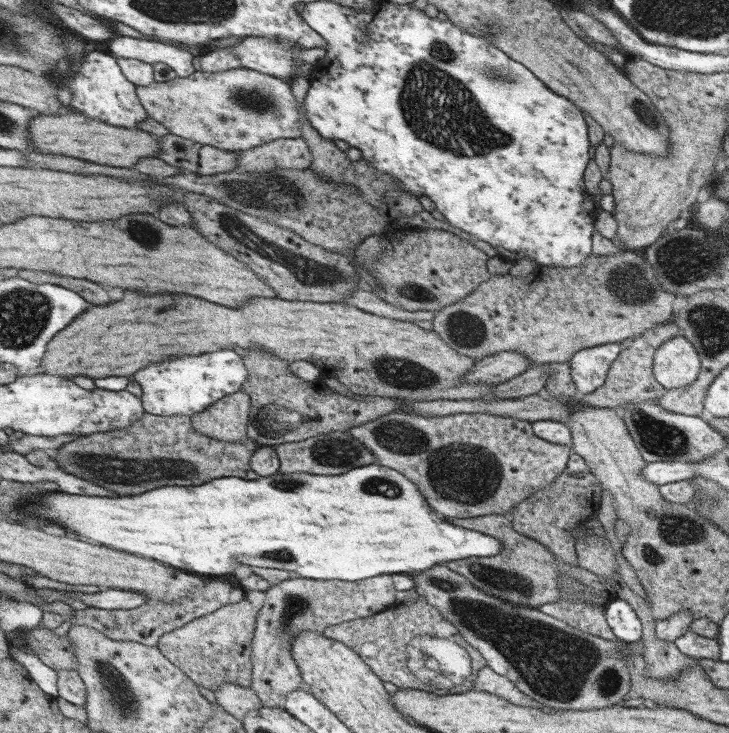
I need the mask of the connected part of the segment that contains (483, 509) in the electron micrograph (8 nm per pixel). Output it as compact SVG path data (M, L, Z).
M393 412L393 414L385 414L373 422L367 422L363 426L351 426L347 430L355 440L359 440L363 446L369 448L369 452L373 454L373 458L379 460L379 466L391 468L401 472L407 480L413 480L415 484L419 484L419 488L423 488L423 496L427 496L427 500L431 500L431 508L435 508L435 512L443 514L443 516L451 516L451 518L479 518L479 516L505 516L505 512L513 506L517 506L521 500L527 500L531 494L539 492L541 488L547 488L549 484L555 482L555 478L565 472L567 462L569 462L569 446L567 444L553 444L547 442L543 438L537 438L533 434L533 424L525 422L525 420L511 420L511 418L503 418L503 416L489 416L489 414L453 414L453 416L413 416L413 414L405 414L405 412Z

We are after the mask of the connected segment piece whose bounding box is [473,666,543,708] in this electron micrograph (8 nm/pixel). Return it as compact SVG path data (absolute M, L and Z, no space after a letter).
M483 666L479 670L479 678L473 682L473 686L475 686L477 692L497 694L497 696L509 700L511 704L521 704L521 706L525 704L525 706L539 706L539 708L543 708L541 704L537 704L535 700L531 700L529 696L525 696L523 692L519 692L519 688L511 680L507 680L501 674L495 674L489 666Z

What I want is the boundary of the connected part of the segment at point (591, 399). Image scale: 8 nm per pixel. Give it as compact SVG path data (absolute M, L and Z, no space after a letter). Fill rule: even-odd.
M673 322L659 324L659 326L651 328L649 332L643 332L625 350L621 350L619 356L609 364L605 384L601 388L597 388L593 394L585 394L575 402L585 402L585 404L593 404L593 406L603 406L603 408L615 408L617 404L623 404L623 402L643 402L643 400L657 402L659 390L663 390L663 386L653 376L653 356L655 356L655 350L665 340L675 338L675 336L679 336L679 328Z

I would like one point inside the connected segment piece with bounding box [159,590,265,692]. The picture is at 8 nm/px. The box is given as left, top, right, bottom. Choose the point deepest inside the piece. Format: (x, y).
(215, 648)

